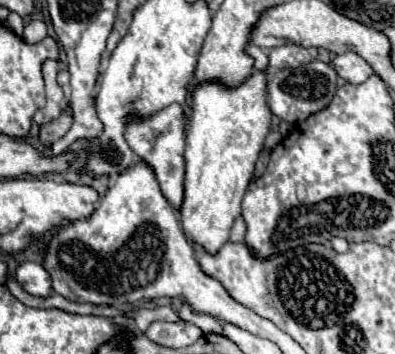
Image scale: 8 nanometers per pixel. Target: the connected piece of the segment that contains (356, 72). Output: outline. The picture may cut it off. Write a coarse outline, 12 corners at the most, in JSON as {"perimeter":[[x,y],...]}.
{"perimeter":[[354,52],[334,58],[348,84],[362,84],[372,68]]}

